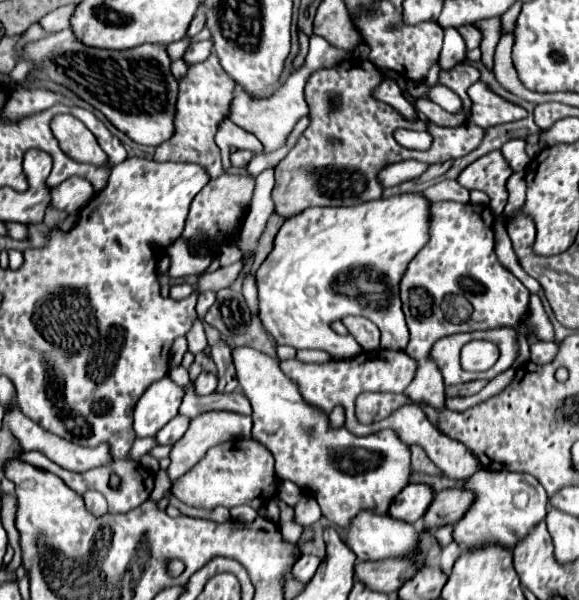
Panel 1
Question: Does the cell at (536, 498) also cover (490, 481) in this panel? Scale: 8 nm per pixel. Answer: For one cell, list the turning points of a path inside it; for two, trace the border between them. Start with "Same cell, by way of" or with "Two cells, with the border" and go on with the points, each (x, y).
Same cell, by way of (530, 490)

